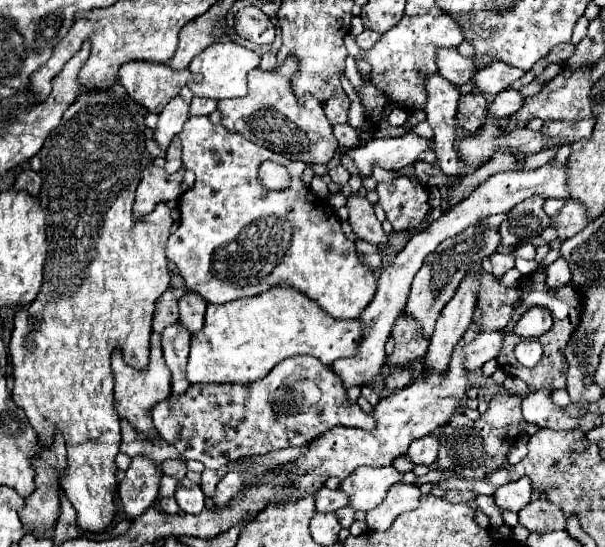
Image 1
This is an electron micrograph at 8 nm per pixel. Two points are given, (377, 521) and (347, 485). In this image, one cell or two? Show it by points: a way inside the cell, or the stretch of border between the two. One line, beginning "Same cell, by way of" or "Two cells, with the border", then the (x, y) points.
Two cells, with the border (367, 512), (382, 503), (386, 499), (388, 491), (396, 483), (402, 482)

